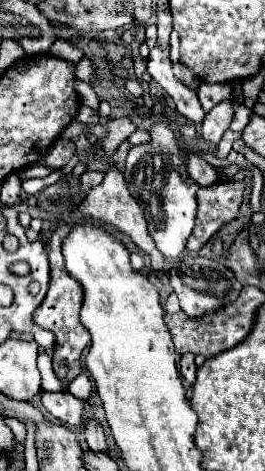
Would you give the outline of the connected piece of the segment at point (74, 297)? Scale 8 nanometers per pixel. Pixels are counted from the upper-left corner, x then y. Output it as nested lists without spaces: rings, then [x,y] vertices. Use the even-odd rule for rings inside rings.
[[[59,223],[57,231],[51,235],[51,241],[47,243],[49,249],[49,263],[51,263],[51,283],[49,291],[43,299],[43,303],[37,307],[33,319],[39,327],[49,329],[55,335],[55,353],[53,353],[53,371],[61,379],[63,387],[67,387],[77,375],[83,373],[81,367],[81,353],[89,345],[89,331],[81,325],[79,321],[79,309],[83,303],[83,289],[75,279],[69,277],[63,265],[63,253],[61,253],[61,243],[69,235],[69,225]]]

